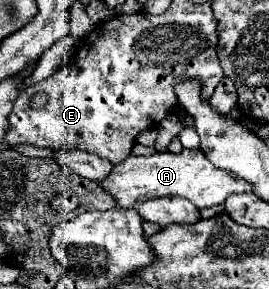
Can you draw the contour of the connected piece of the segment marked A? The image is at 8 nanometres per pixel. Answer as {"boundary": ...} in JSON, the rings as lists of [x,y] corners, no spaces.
{"boundary":[[[183,149],[179,155],[171,151],[153,153],[149,157],[129,155],[125,161],[113,163],[111,173],[103,181],[99,181],[99,185],[107,189],[115,203],[123,209],[133,209],[135,203],[143,203],[155,197],[185,197],[195,207],[203,209],[225,203],[231,193],[251,191],[251,185],[247,185],[247,181],[225,173],[223,169],[217,169],[201,149]]]}

